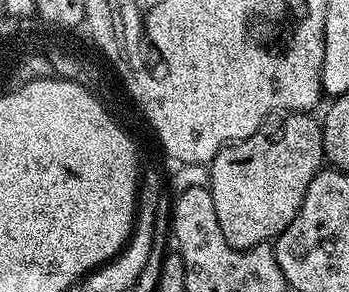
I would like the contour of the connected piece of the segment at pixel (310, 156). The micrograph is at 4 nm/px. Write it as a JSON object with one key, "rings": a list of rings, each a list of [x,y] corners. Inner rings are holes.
{"rings":[[[309,112],[283,113],[277,119],[268,119],[248,139],[226,145],[214,156],[212,162],[212,207],[220,219],[220,231],[233,249],[250,249],[261,245],[284,232],[288,223],[296,219],[308,191],[308,183],[323,168],[322,122]]]}

